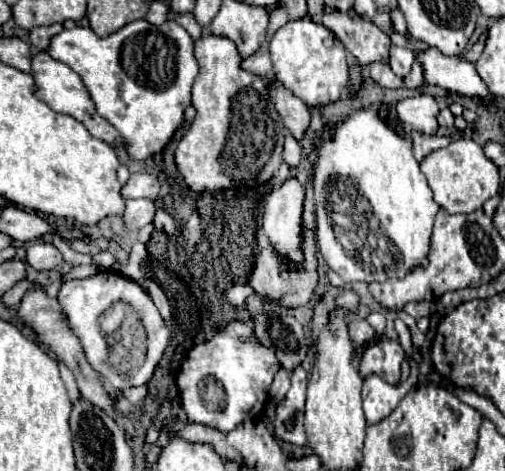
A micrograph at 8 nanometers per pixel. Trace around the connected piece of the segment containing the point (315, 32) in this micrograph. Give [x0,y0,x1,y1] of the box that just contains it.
[269,16,349,106]

